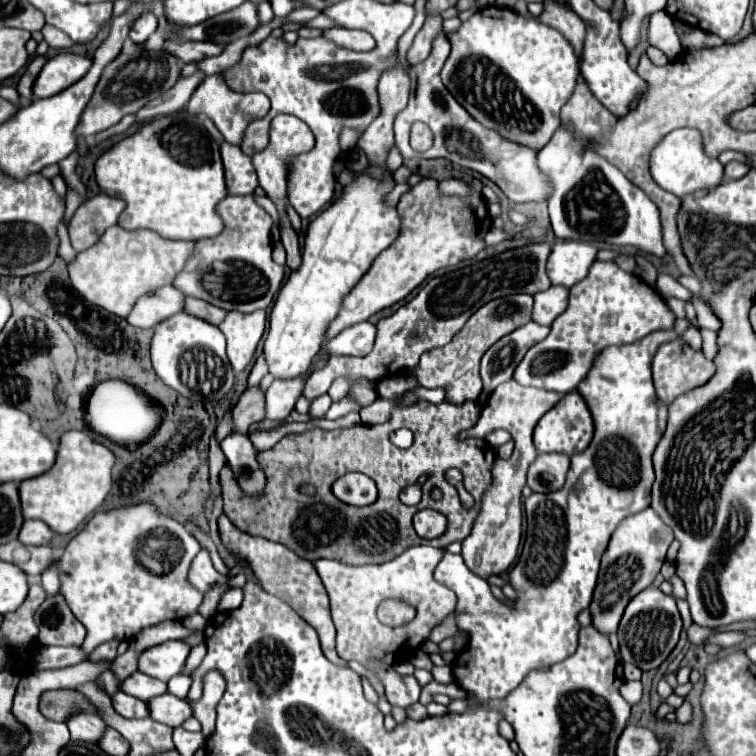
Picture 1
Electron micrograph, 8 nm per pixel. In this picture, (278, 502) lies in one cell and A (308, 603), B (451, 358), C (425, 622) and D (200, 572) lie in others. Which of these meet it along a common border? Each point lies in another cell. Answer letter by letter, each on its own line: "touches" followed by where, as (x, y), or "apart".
A: touches (266, 538)
B: touches (459, 403)
C: touches (382, 562)
D: apart

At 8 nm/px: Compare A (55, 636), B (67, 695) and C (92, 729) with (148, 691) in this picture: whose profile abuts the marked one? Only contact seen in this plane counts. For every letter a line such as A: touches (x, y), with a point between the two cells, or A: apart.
A: apart
B: apart
C: apart

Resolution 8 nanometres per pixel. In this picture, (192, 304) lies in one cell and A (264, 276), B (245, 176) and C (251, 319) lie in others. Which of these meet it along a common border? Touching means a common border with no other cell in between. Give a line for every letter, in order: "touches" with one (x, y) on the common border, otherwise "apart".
A: touches (207, 302)
B: apart
C: touches (223, 319)

